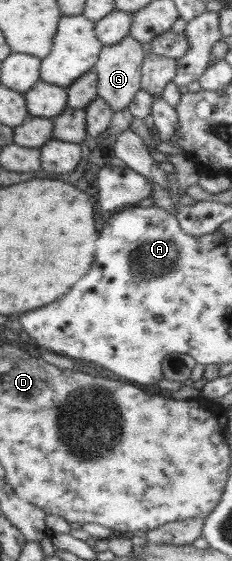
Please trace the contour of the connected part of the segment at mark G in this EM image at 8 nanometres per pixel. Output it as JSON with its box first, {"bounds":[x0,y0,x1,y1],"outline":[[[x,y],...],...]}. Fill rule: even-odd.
{"bounds":[93,35,145,113],"outline":[[[130,35],[114,45],[102,46],[93,70],[97,73],[98,97],[108,103],[113,113],[127,109],[134,95],[141,90],[141,65],[145,54],[145,45]]]}

